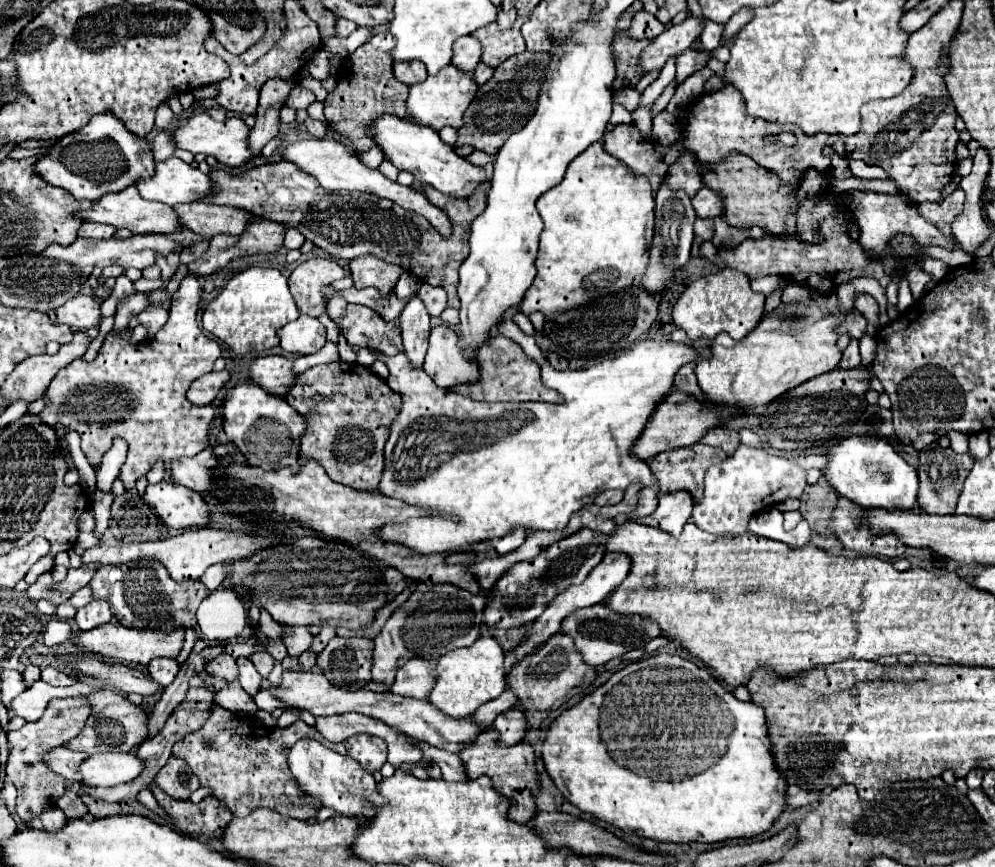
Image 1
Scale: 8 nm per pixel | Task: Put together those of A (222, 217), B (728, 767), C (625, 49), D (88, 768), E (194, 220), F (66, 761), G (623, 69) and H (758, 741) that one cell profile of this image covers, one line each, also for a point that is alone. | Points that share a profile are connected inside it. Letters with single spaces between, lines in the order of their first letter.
A E
B H
C G
D
F

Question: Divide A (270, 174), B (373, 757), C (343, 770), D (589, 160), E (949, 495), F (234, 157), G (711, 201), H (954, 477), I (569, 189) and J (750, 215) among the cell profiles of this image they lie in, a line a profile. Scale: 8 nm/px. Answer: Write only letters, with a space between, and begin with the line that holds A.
A
B
C
D I
E H
F
G
J

